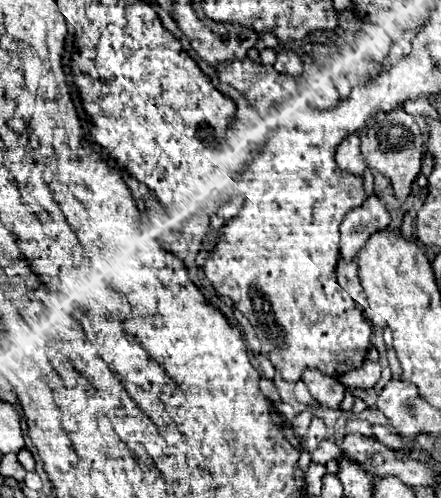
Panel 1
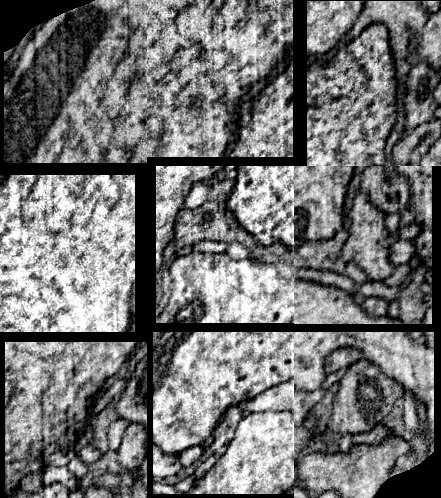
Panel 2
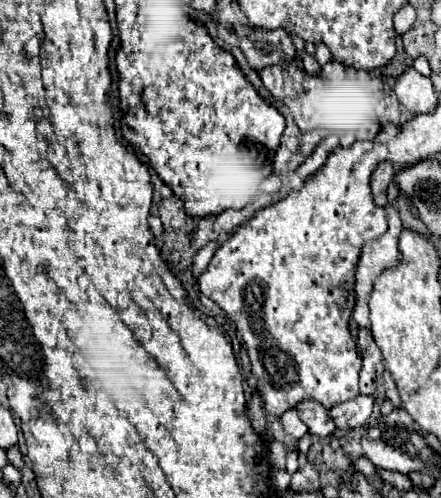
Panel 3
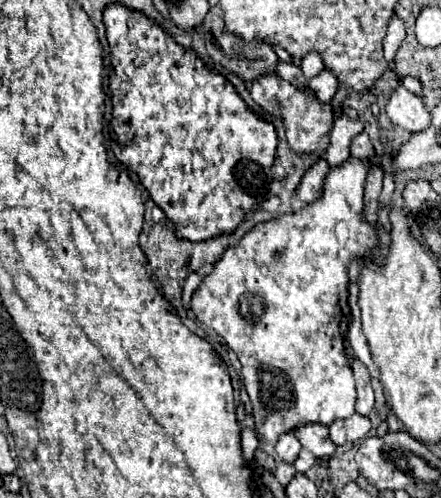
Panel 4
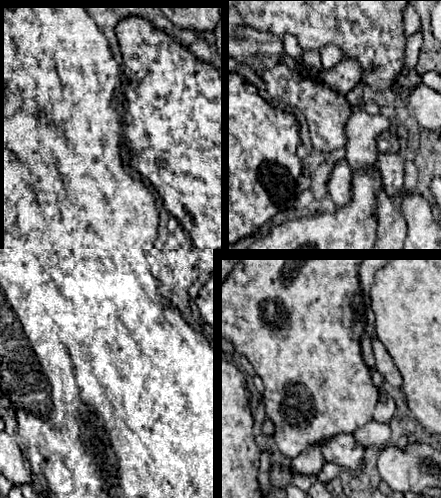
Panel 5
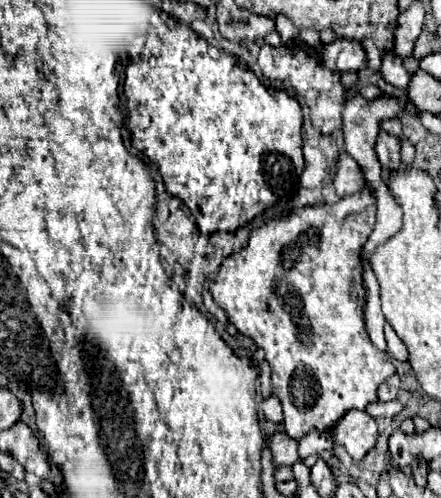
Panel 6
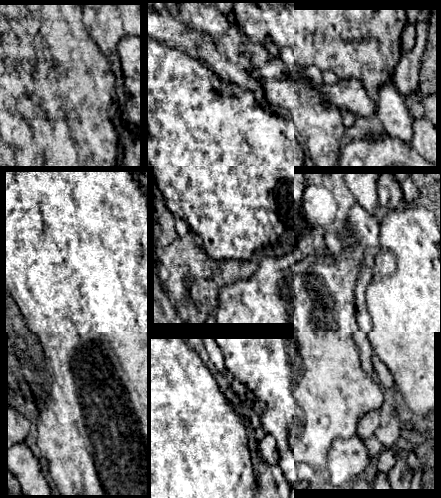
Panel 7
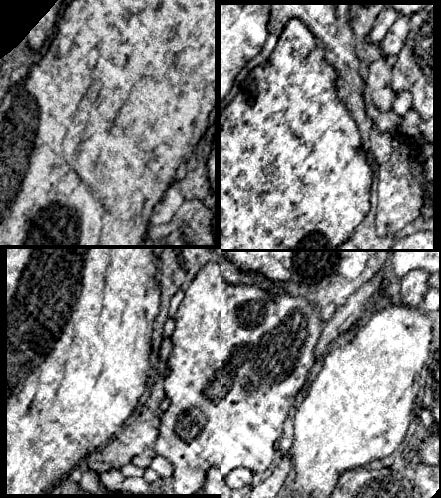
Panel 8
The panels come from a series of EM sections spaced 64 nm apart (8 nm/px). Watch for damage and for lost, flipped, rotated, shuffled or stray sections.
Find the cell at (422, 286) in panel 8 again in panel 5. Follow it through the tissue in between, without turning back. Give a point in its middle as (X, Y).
(391, 165)

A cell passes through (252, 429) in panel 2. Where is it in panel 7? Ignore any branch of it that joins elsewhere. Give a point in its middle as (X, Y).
(420, 315)

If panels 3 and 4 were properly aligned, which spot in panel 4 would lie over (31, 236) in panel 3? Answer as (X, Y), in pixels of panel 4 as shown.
(23, 259)

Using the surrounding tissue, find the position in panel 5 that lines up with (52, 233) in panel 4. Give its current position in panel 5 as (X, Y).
(69, 244)

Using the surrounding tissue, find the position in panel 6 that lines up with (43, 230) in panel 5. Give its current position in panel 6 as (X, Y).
(46, 210)

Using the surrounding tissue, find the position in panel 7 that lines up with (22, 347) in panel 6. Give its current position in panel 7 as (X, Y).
(26, 367)

